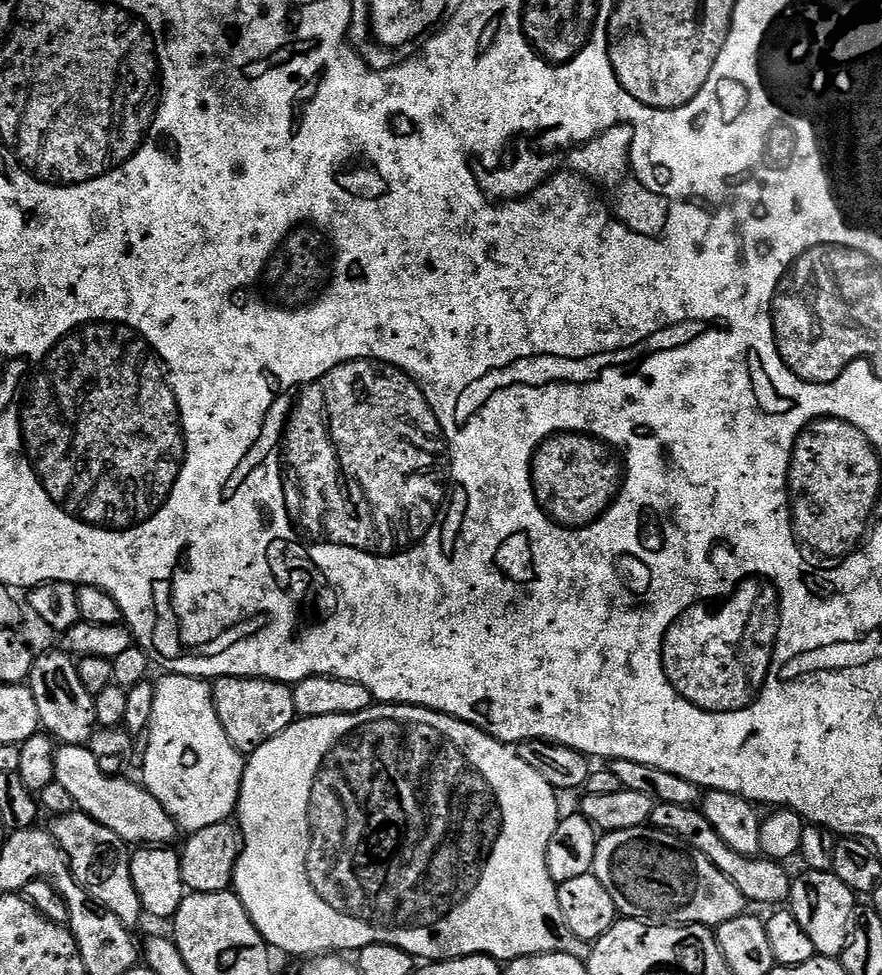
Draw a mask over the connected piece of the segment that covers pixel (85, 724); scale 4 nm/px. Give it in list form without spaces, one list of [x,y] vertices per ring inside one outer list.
[[[67,651],[37,655],[32,661],[32,672],[28,675],[26,687],[34,694],[40,728],[51,736],[53,741],[60,744],[87,745],[97,727],[96,697],[90,694],[90,690],[86,690],[86,686],[82,686],[76,660]]]

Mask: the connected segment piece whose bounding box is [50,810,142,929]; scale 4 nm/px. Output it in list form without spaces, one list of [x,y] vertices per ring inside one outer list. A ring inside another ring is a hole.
[[[79,810],[65,812],[51,822],[51,834],[68,859],[73,878],[85,888],[89,897],[99,907],[114,914],[114,918],[118,918],[118,922],[122,922],[127,928],[135,929],[140,916],[142,917],[142,909],[138,890],[134,890],[134,882],[130,878],[126,848],[118,834],[114,834],[109,828]]]

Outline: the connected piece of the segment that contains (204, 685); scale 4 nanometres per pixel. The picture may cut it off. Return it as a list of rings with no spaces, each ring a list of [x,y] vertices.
[[[171,674],[161,675],[161,680],[155,681],[156,693],[154,694],[153,714],[149,720],[149,745],[146,749],[145,764],[142,769],[142,783],[150,794],[154,794],[154,798],[158,798],[158,802],[162,802],[162,806],[166,810],[166,814],[170,814],[170,818],[174,818],[177,829],[181,833],[191,834],[198,830],[206,830],[206,826],[214,826],[215,824],[223,824],[233,819],[236,805],[240,803],[240,787],[244,781],[244,766],[246,763],[245,753],[241,752],[230,742],[230,738],[226,738],[226,730],[222,730],[222,722],[218,722],[218,714],[214,710],[214,702],[212,701],[212,684],[209,681],[201,680],[199,676],[174,676]]]

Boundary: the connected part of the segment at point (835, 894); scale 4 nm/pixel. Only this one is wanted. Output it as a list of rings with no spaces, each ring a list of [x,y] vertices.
[[[804,870],[792,882],[792,894],[790,897],[790,910],[794,918],[798,918],[798,926],[806,930],[810,942],[814,942],[814,950],[818,956],[843,957],[846,950],[846,942],[852,925],[852,915],[858,907],[857,893],[842,882],[831,872],[813,872]]]

